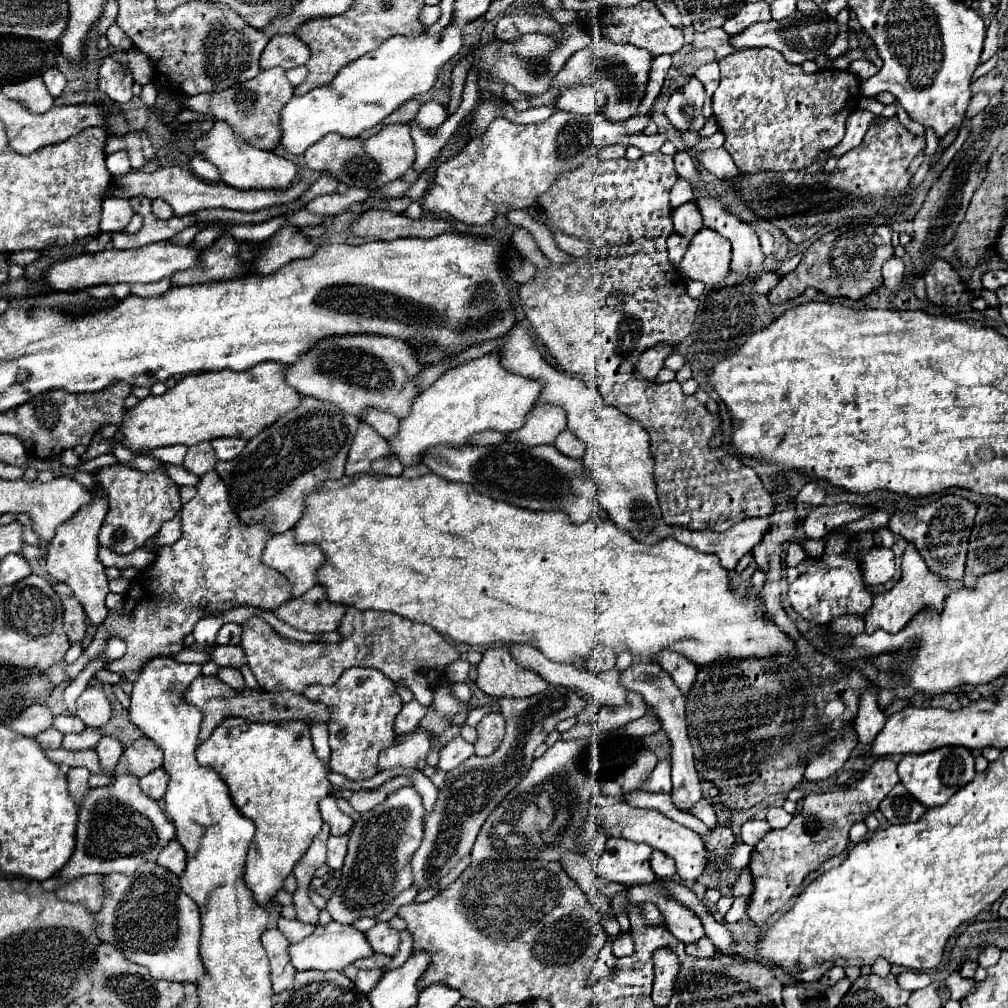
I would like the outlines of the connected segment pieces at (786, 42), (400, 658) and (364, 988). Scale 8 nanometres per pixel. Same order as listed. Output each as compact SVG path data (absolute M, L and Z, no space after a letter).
M795 12L789 20L771 20L757 22L745 32L731 36L731 44L737 48L757 48L767 46L785 56L791 64L801 64L803 60L815 60L819 54L825 54L837 38L837 22L827 12Z
M349 606L337 632L343 636L337 644L321 644L321 642L295 642L283 638L277 630L273 630L263 618L249 618L247 624L243 624L243 640L241 648L245 648L247 654L247 666L251 668L255 680L265 692L277 694L277 692L303 692L311 684L333 684L343 670L353 666L365 666L365 668L377 668L381 670L393 684L405 684L415 700L419 700L423 706L427 706L433 698L435 686L443 680L445 670L451 662L459 658L457 648L437 630L411 622L407 618L401 618L393 612L375 612L375 610L357 610L355 606Z
M347 966L347 968L343 970L343 974L345 974L363 994L367 994L367 992L371 992L371 990L375 988L375 984L381 980L383 970L357 970L355 966Z

